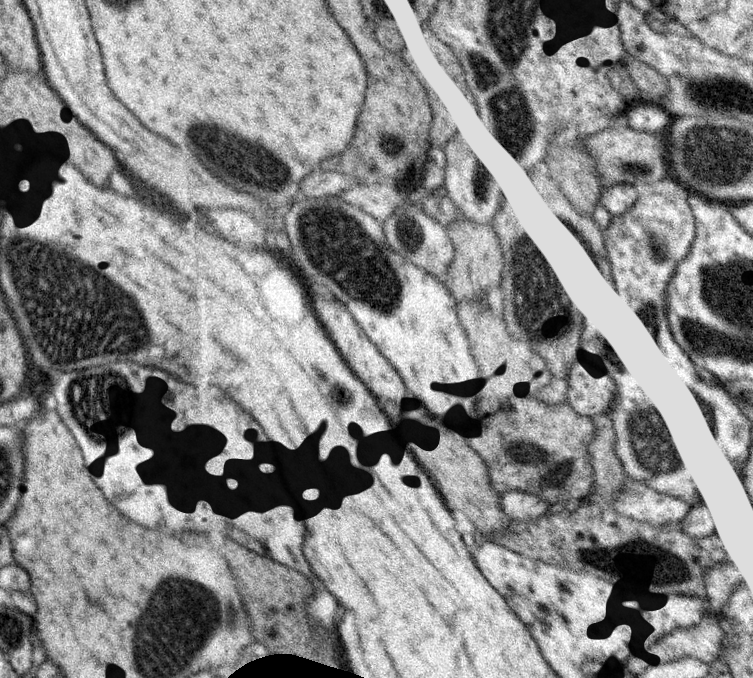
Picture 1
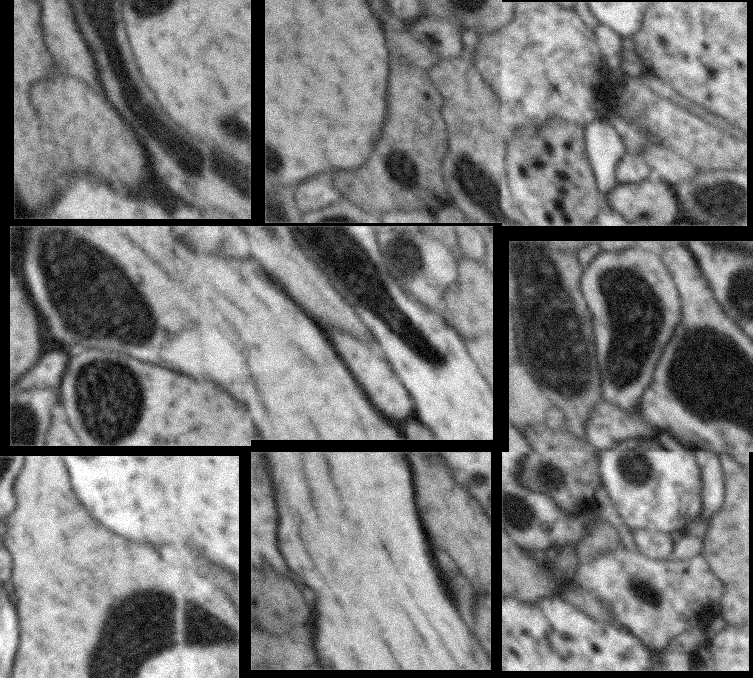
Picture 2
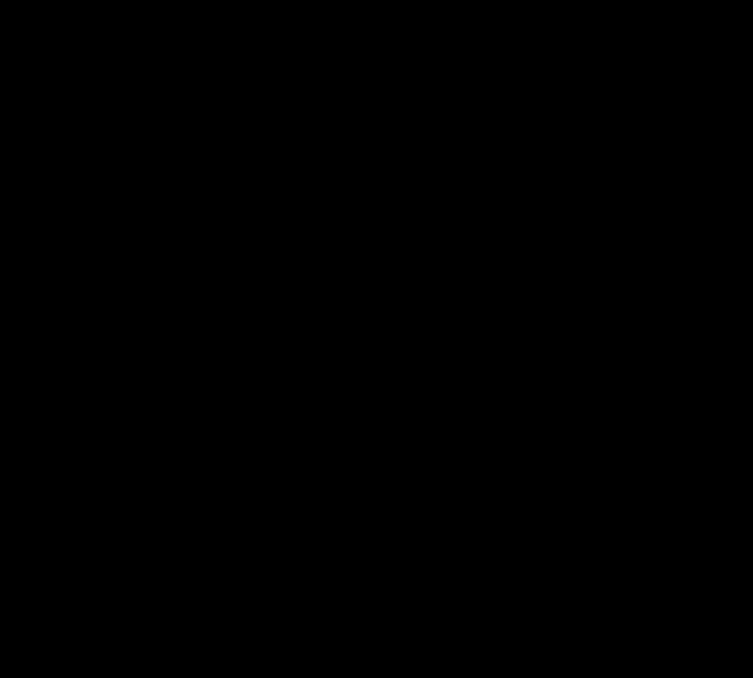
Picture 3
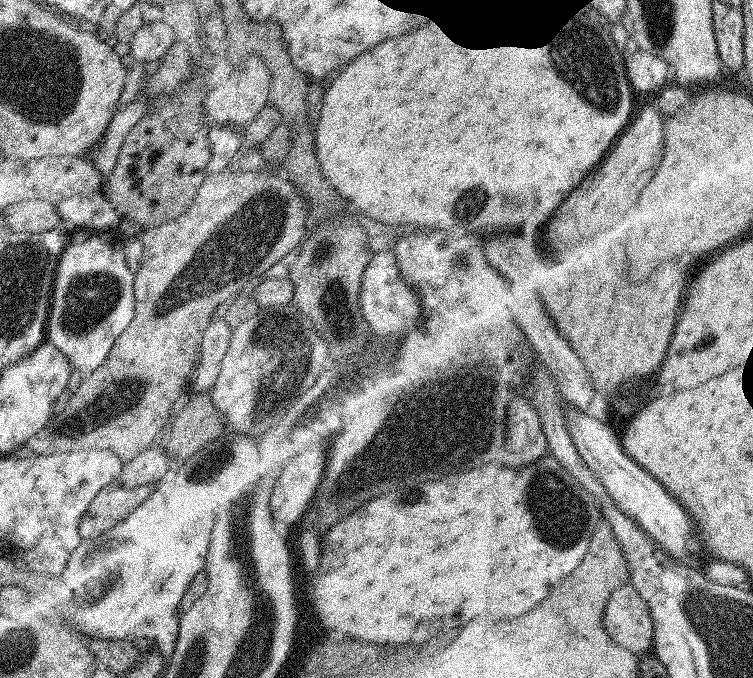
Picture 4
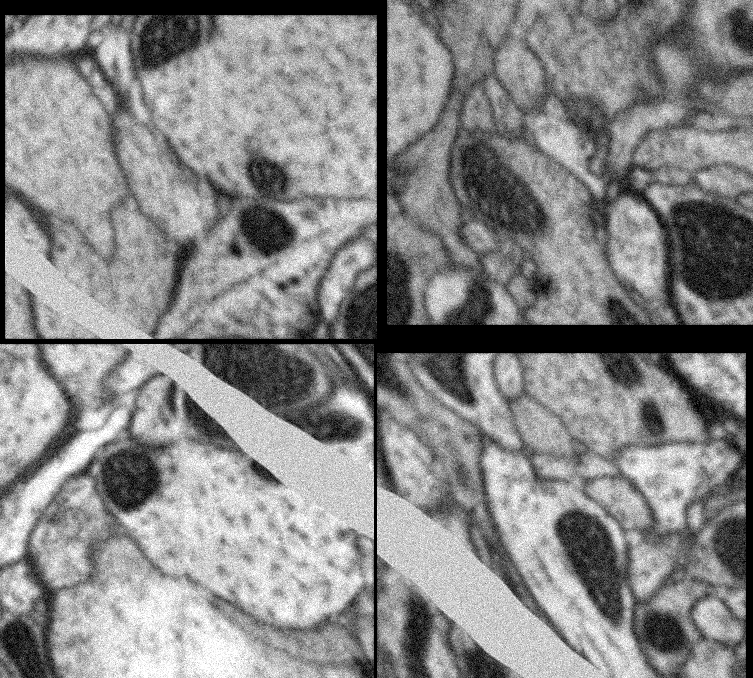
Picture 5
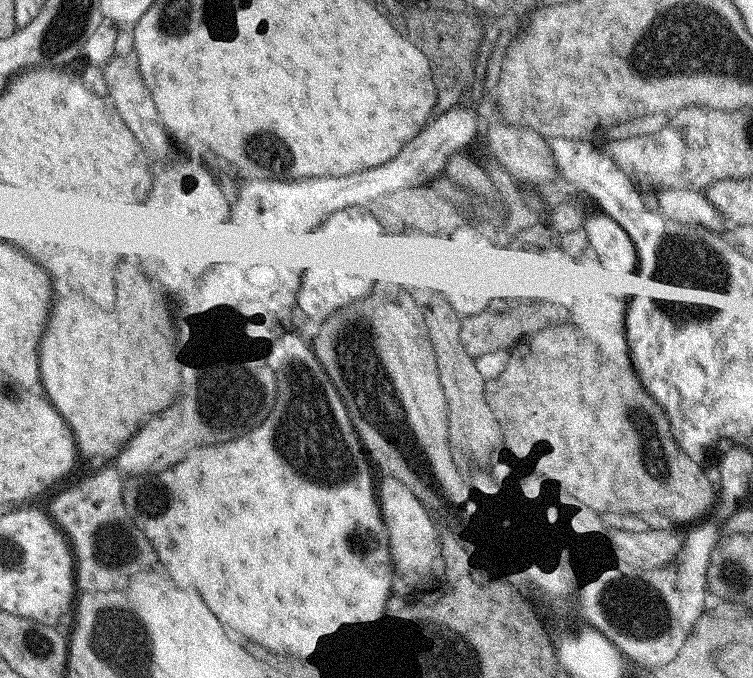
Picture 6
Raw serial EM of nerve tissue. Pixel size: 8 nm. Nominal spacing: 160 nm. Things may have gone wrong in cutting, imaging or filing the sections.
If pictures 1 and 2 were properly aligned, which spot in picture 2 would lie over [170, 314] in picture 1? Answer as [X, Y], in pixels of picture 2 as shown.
[174, 302]

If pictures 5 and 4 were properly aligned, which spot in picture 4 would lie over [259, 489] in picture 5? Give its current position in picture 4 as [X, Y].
[409, 519]

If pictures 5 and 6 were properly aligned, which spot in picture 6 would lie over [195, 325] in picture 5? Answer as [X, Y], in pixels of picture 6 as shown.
[182, 331]

